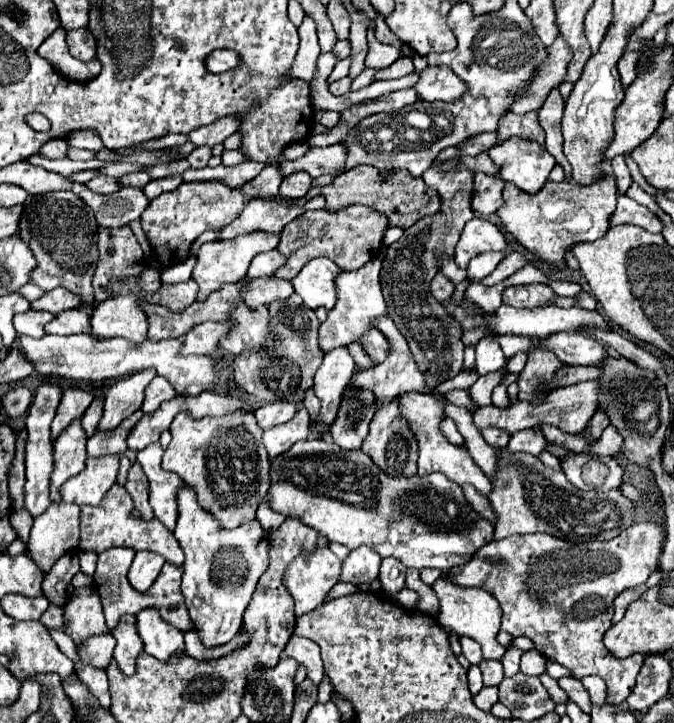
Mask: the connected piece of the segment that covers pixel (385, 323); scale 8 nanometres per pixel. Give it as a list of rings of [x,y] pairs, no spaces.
[[[384,315],[384,317],[378,317],[372,321],[372,325],[388,339],[390,343],[390,357],[386,357],[380,365],[376,365],[372,371],[358,371],[354,375],[354,381],[352,385],[354,387],[362,387],[362,389],[370,389],[374,391],[376,395],[376,405],[382,405],[390,399],[394,399],[396,395],[400,395],[402,391],[418,391],[418,393],[430,393],[428,387],[424,385],[424,379],[422,379],[422,373],[418,371],[418,367],[414,367],[414,361],[410,359],[410,349],[408,349],[408,343],[398,327],[394,325],[394,321]]]

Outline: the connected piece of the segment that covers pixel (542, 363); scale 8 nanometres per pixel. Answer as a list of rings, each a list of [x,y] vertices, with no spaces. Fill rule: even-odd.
[[[534,349],[528,353],[528,363],[526,367],[522,369],[520,373],[520,379],[518,379],[518,387],[520,387],[520,393],[518,397],[522,401],[534,401],[534,387],[538,383],[544,383],[550,391],[550,383],[552,383],[552,377],[554,377],[554,371],[562,367],[562,363],[558,363],[556,355],[550,353],[550,351],[544,351],[544,349]]]

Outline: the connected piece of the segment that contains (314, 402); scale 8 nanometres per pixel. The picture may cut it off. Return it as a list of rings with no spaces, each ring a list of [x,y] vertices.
[[[308,389],[308,391],[306,391],[302,405],[306,407],[306,411],[310,413],[310,417],[312,417],[312,421],[314,421],[314,415],[318,415],[318,397],[314,395],[314,391],[312,391],[312,389]]]

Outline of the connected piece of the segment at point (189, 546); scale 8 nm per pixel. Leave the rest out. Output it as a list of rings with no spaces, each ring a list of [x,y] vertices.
[[[180,489],[174,537],[186,555],[182,595],[186,597],[186,607],[190,611],[194,629],[204,647],[224,645],[240,631],[242,613],[252,599],[260,575],[270,563],[264,529],[254,519],[254,523],[246,523],[234,531],[218,531],[214,517],[206,515],[206,511],[198,507],[194,491]]]

